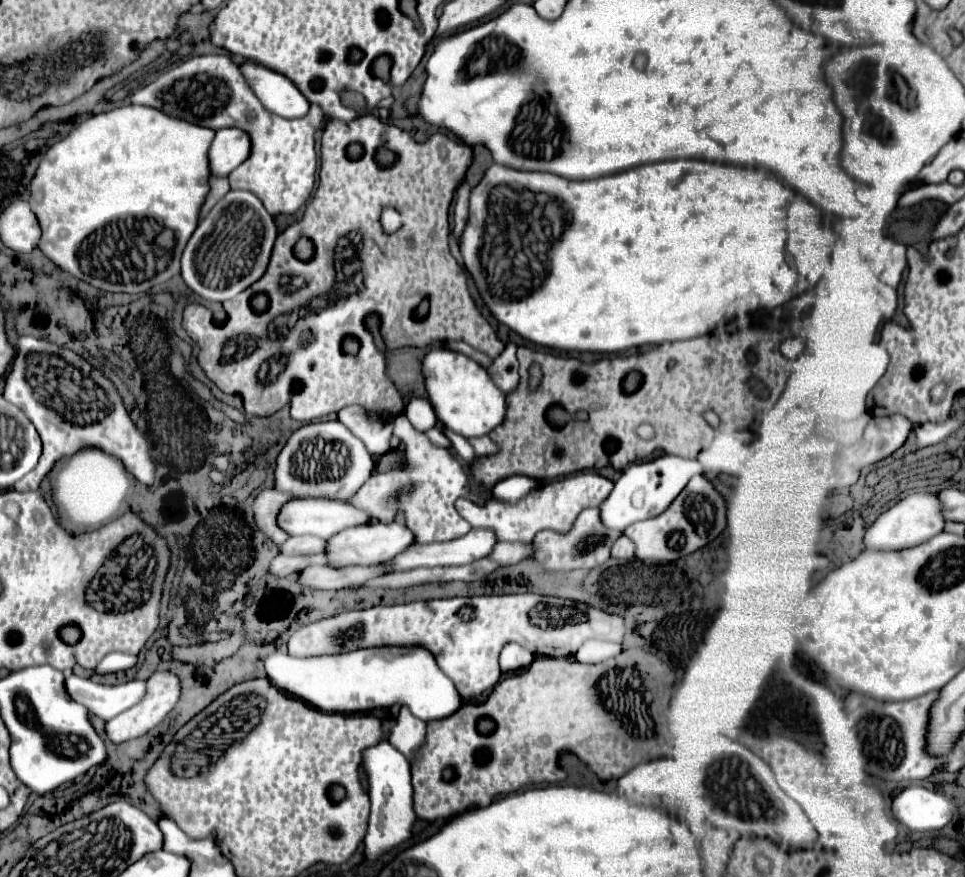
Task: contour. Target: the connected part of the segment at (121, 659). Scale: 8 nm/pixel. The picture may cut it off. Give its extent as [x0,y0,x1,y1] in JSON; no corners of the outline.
[95,653,137,675]

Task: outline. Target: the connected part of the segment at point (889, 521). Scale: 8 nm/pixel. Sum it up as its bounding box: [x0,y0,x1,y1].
[863,493,943,549]

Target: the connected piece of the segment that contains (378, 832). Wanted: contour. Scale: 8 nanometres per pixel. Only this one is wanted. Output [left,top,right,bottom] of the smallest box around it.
[363,741,415,861]

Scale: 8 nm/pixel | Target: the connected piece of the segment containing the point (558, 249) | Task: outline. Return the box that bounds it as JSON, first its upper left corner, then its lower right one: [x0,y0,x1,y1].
[459,159,835,353]

